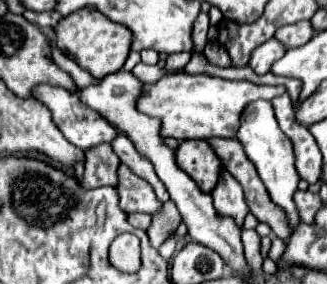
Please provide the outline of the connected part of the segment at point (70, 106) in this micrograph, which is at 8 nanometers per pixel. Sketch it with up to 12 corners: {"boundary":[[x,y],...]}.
{"boundary":[[35,86],[71,144],[89,150],[113,142],[115,128],[83,106],[77,92]]}

